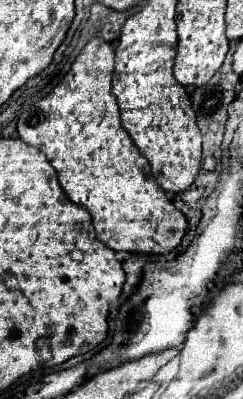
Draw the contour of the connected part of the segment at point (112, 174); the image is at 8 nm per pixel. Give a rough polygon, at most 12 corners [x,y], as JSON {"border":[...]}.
{"border":[[90,39],[20,113],[114,251],[188,229],[120,123],[114,47]]}

